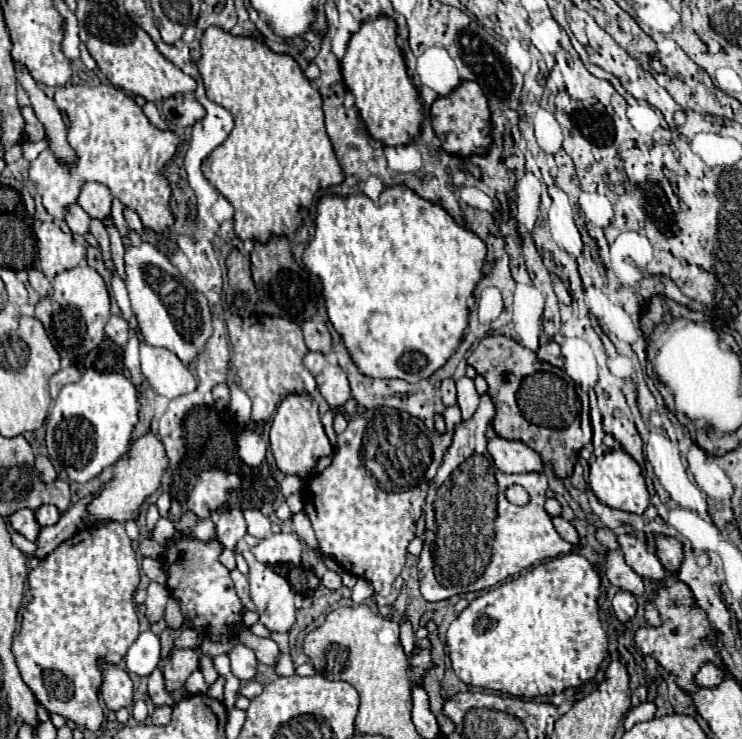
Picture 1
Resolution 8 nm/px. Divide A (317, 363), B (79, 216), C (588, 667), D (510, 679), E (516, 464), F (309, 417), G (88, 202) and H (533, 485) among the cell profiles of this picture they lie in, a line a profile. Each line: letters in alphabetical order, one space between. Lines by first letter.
A
B
C D
E
F
G
H

